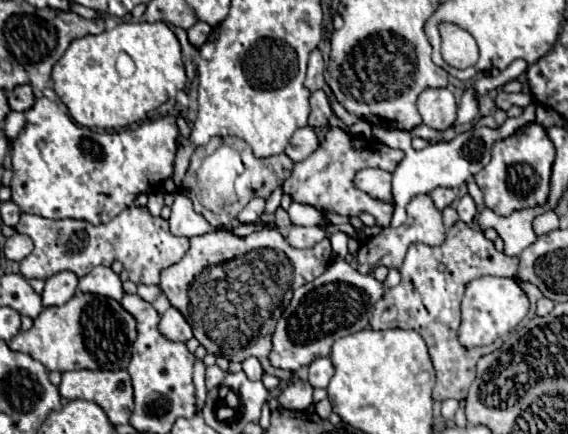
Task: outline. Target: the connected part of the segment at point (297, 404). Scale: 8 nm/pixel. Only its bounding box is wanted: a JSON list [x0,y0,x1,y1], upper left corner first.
[278,380,313,410]

